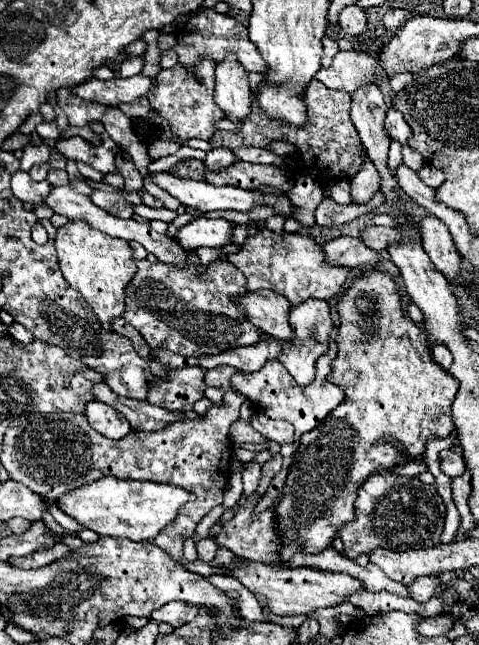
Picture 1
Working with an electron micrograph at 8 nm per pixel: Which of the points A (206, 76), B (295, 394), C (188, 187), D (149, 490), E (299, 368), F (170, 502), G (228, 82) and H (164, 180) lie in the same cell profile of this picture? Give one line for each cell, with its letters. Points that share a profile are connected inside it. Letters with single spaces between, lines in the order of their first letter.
A
B
C H
D F
E
G

